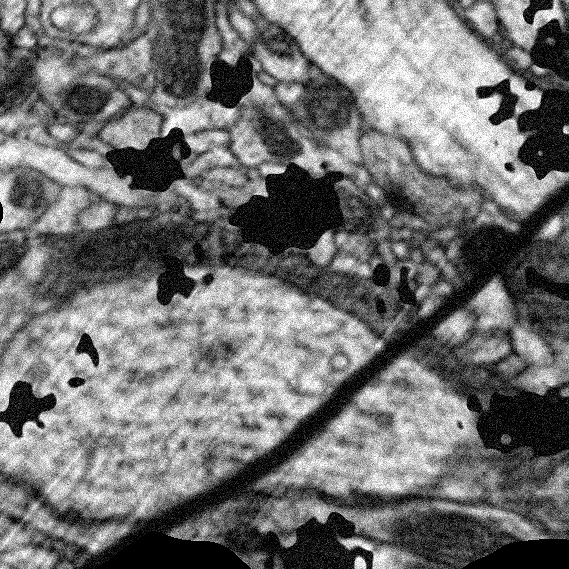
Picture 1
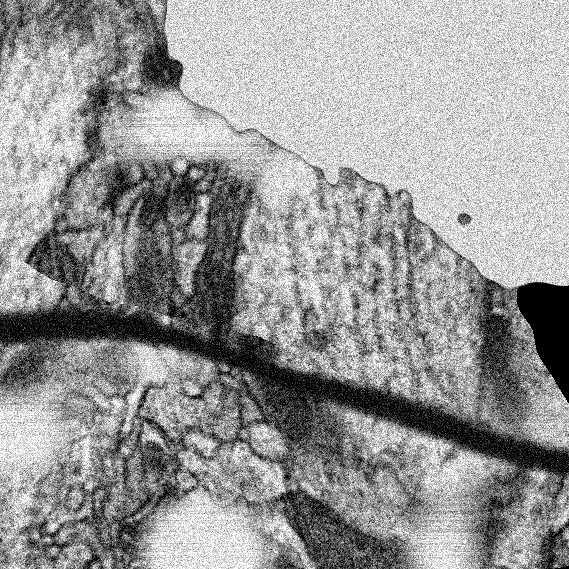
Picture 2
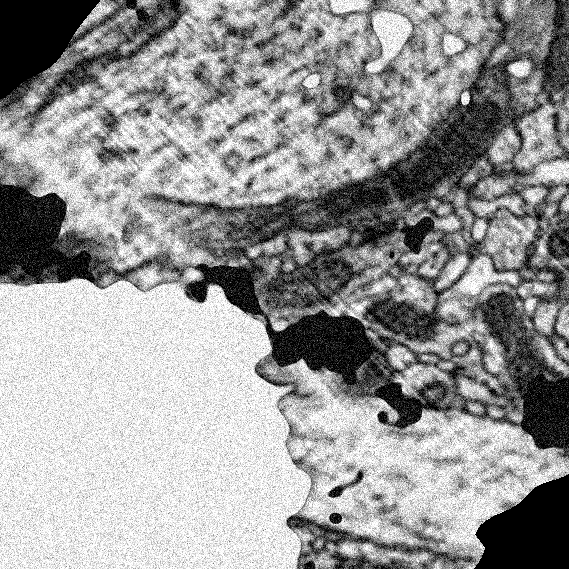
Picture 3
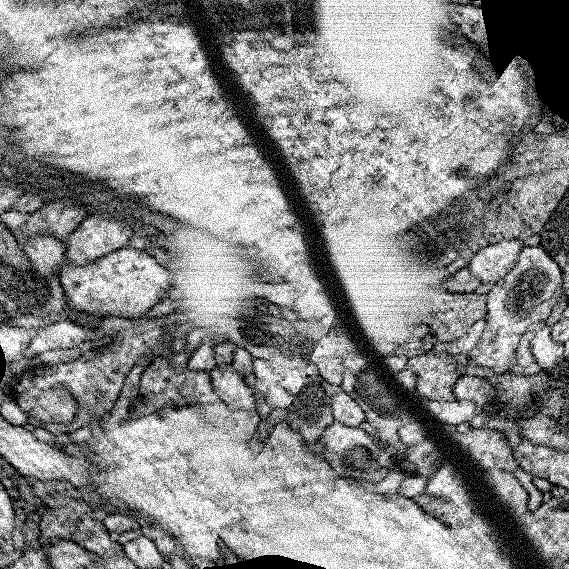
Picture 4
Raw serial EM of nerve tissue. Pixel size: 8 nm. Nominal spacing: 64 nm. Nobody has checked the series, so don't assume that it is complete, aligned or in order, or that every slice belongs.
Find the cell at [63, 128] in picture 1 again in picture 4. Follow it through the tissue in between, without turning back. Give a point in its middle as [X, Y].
[523, 363]

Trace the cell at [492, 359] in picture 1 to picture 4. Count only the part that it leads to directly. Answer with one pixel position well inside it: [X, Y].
[56, 220]

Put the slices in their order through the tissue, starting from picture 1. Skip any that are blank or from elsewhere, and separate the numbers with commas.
1, 3, 2, 4

